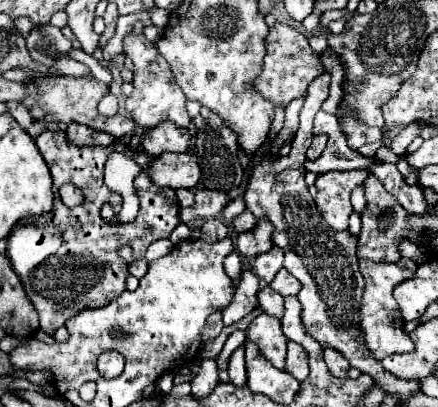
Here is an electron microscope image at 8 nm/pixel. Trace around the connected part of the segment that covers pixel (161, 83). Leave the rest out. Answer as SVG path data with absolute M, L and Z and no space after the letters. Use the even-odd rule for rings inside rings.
M130 32L124 40L124 54L130 56L134 62L134 80L132 80L134 92L126 100L126 110L128 110L130 118L144 128L152 128L166 120L170 120L178 126L188 126L190 116L186 112L186 96L182 92L182 88L174 82L174 74L172 74L170 66L166 64L166 60L156 52L156 46L150 44L144 38L144 34L136 36Z

